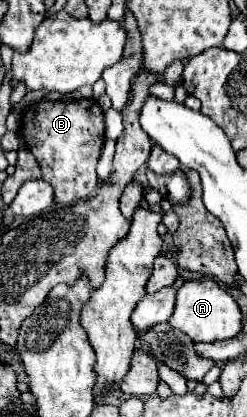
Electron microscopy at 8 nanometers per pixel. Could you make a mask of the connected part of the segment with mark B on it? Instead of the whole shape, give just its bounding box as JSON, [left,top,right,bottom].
[20,99,104,205]

